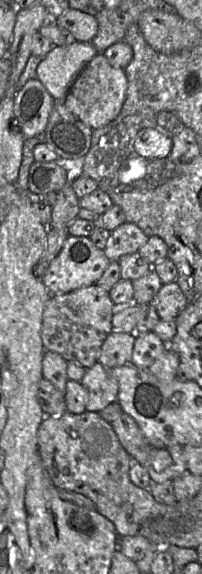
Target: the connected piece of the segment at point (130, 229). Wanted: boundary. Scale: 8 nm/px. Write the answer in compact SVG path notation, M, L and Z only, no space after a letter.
M125 222L111 231L104 253L110 261L133 254L146 244L148 237L135 224Z

